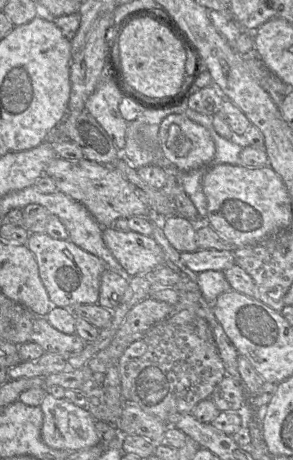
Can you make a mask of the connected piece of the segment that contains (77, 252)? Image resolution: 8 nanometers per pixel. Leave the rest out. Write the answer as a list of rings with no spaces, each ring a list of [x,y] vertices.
[[[30,233],[26,246],[35,257],[39,277],[54,306],[72,311],[74,305],[98,302],[101,274],[108,269],[103,260],[69,240],[57,240],[46,233]]]

